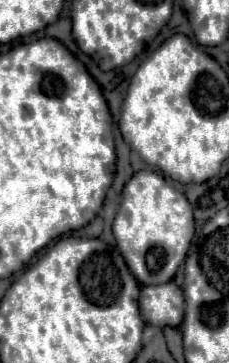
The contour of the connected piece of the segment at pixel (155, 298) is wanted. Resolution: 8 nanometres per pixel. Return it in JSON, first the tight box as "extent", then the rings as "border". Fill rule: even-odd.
{"extent":[139,281,183,327],"border":[[[173,281],[163,285],[147,285],[141,289],[139,307],[145,323],[157,327],[177,327],[183,321],[183,291]]]}

